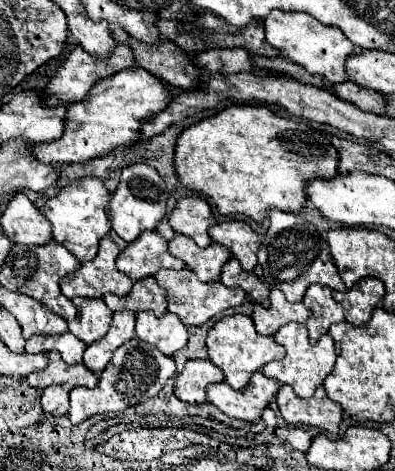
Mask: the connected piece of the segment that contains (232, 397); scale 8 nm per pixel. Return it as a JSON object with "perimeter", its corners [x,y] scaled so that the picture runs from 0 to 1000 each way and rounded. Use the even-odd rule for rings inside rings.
{"perimeter":[[[646,790],[615,828],[590,828],[575,811],[524,820],[524,849],[544,858],[580,887],[641,896],[661,887],[661,875],[691,854],[706,828],[706,811]]]}

